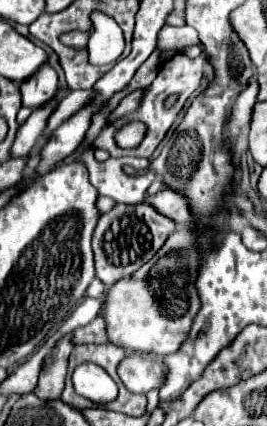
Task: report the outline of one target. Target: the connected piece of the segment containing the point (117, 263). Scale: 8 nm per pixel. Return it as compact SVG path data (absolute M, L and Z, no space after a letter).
M116 204L110 212L100 214L96 230L92 234L92 250L96 262L96 278L110 288L116 280L134 274L142 264L146 264L166 242L166 238L176 230L172 218L164 218L152 204Z

